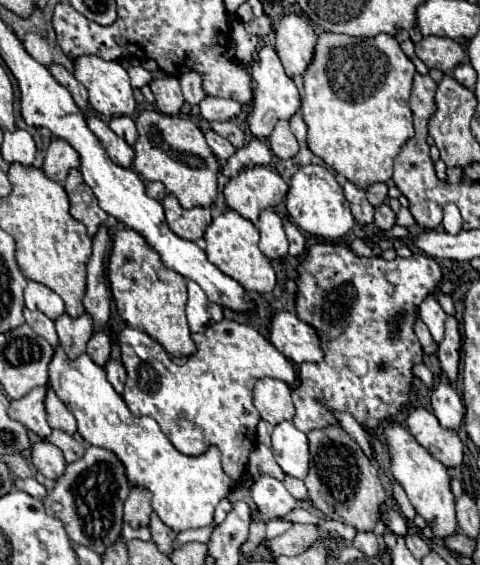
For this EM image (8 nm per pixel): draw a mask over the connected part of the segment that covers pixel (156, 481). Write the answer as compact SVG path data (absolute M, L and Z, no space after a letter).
M56 345L52 361L48 365L48 375L50 375L48 385L54 389L54 393L66 403L66 407L76 417L78 433L84 437L84 441L90 443L90 445L108 447L110 451L114 451L118 455L118 459L124 463L126 471L128 471L128 481L136 487L148 487L152 491L152 495L154 495L152 497L152 509L160 515L160 519L168 527L172 527L176 533L180 533L180 531L186 531L186 529L208 527L212 523L216 505L224 497L228 497L232 487L234 487L234 481L230 479L230 475L226 475L224 469L220 467L218 447L210 447L206 453L196 455L196 457L180 453L170 443L170 439L162 433L162 429L158 427L158 423L152 417L136 417L136 415L130 413L124 399L108 383L104 369L98 367L86 353L78 355L76 359L70 359L66 355L66 351L62 349L62 345Z

